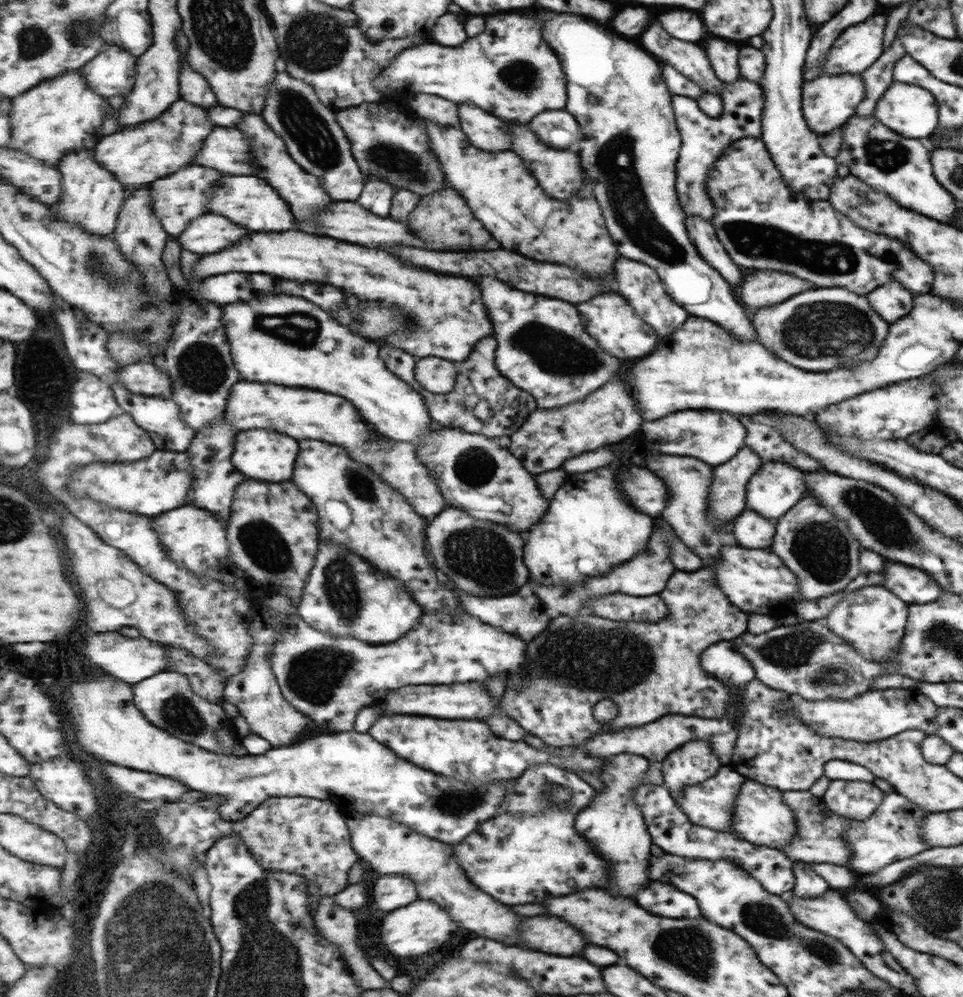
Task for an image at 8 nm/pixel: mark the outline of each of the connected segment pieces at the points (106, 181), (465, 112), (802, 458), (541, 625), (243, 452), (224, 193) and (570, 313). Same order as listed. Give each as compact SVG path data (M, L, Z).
M82 149L75 152L75 154L69 154L67 158L63 158L59 166L63 175L62 182L62 195L61 198L55 203L50 205L51 210L56 212L59 220L64 220L69 224L76 224L81 228L84 228L91 234L109 234L112 235L114 230L118 227L118 220L120 217L120 211L123 204L126 203L129 192L124 189L124 184L118 181L116 174L113 174L110 170L102 167L95 160L94 149Z
M473 103L458 106L463 129L470 141L487 152L506 151L510 147L510 130L505 121L493 113L487 113Z
M747 415L737 416L737 420L743 420L743 426L747 426L747 448L750 448L761 459L762 463L767 461L779 461L794 465L803 471L814 471L824 469L809 455L795 450L788 442L785 442L780 434L763 424L749 422Z
M459 588L455 592L459 592L462 605L467 608L469 614L481 618L483 622L491 624L491 626L501 628L507 634L517 636L524 642L533 640L550 623L545 606L535 595L521 597L513 596L513 594L501 597L471 596L471 593L465 594Z
M263 428L251 432L239 432L239 440L235 442L235 466L247 476L255 476L257 480L267 480L267 482L291 480L299 454L299 442L295 438Z
M227 176L223 182L219 182L217 190L213 192L213 198L209 200L209 208L213 214L227 216L239 226L245 226L249 230L257 232L283 232L295 228L291 206L283 200L275 188L271 188L264 178L257 176Z
M495 276L474 278L487 305L498 341L496 365L510 383L528 392L537 409L565 407L585 399L602 384L614 380L621 359L599 348L586 331L575 305L511 288Z

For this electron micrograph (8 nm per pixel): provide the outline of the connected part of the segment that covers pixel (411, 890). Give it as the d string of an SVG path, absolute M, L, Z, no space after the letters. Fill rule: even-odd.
M383 876L373 884L373 896L377 906L385 912L409 906L417 900L417 886L405 876Z

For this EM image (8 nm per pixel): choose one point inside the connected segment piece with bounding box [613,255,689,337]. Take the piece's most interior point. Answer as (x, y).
(637, 283)

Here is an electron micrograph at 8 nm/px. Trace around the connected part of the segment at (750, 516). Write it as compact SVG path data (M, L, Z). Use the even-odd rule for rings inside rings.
M743 512L735 520L731 534L739 547L765 548L773 542L777 519L763 518L755 512Z

